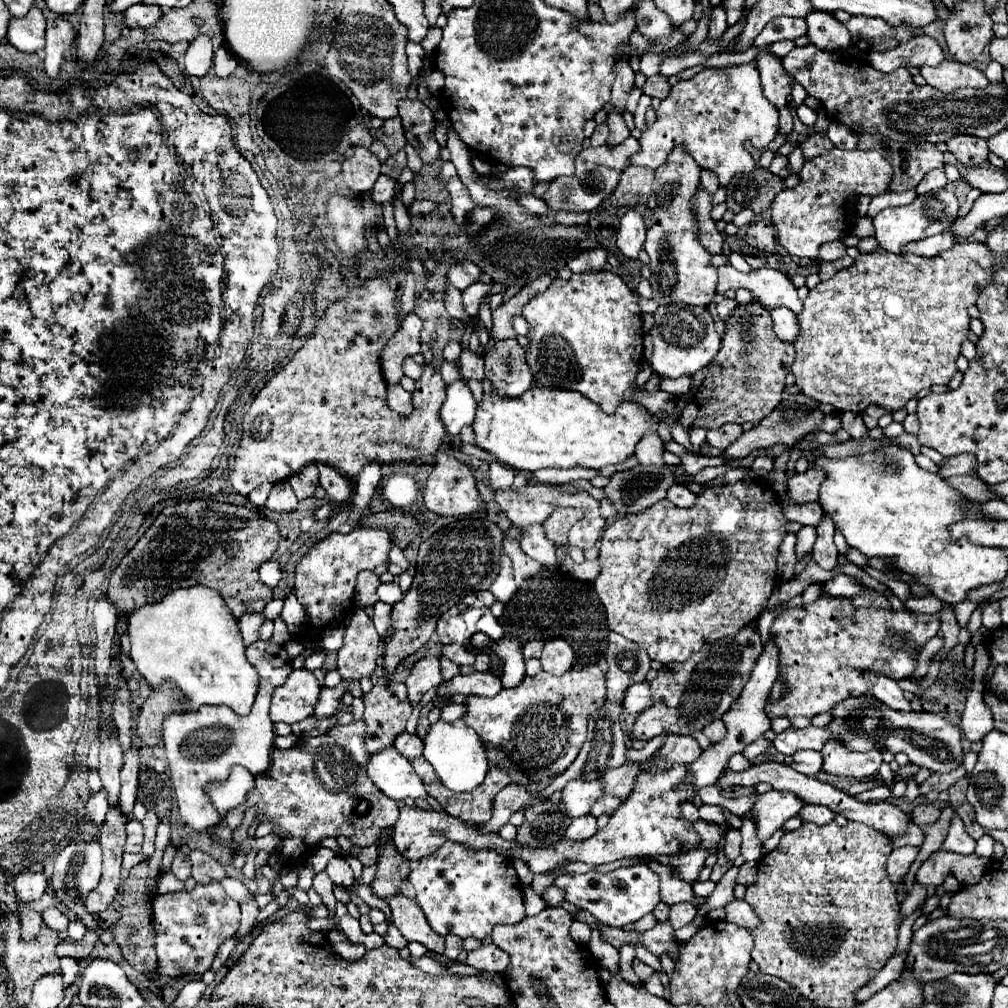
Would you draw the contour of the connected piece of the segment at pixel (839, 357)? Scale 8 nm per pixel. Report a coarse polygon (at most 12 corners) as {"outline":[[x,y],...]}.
{"outline":[[992,253],[822,281],[792,375],[838,413],[948,385]]}

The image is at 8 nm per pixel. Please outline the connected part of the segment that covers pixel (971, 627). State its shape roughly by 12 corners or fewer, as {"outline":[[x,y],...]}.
{"outline":[[983,601],[972,613],[966,626],[976,633],[982,625],[982,611],[990,603]]}

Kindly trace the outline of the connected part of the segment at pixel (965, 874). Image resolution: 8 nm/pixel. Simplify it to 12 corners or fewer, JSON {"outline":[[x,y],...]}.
{"outline":[[932,853],[916,873],[924,887],[940,887],[951,873],[963,886],[988,871],[990,859]]}

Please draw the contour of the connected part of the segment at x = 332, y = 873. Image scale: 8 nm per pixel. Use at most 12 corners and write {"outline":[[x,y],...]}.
{"outline":[[334,857],[326,873],[334,885],[350,887],[354,875],[346,859]]}

